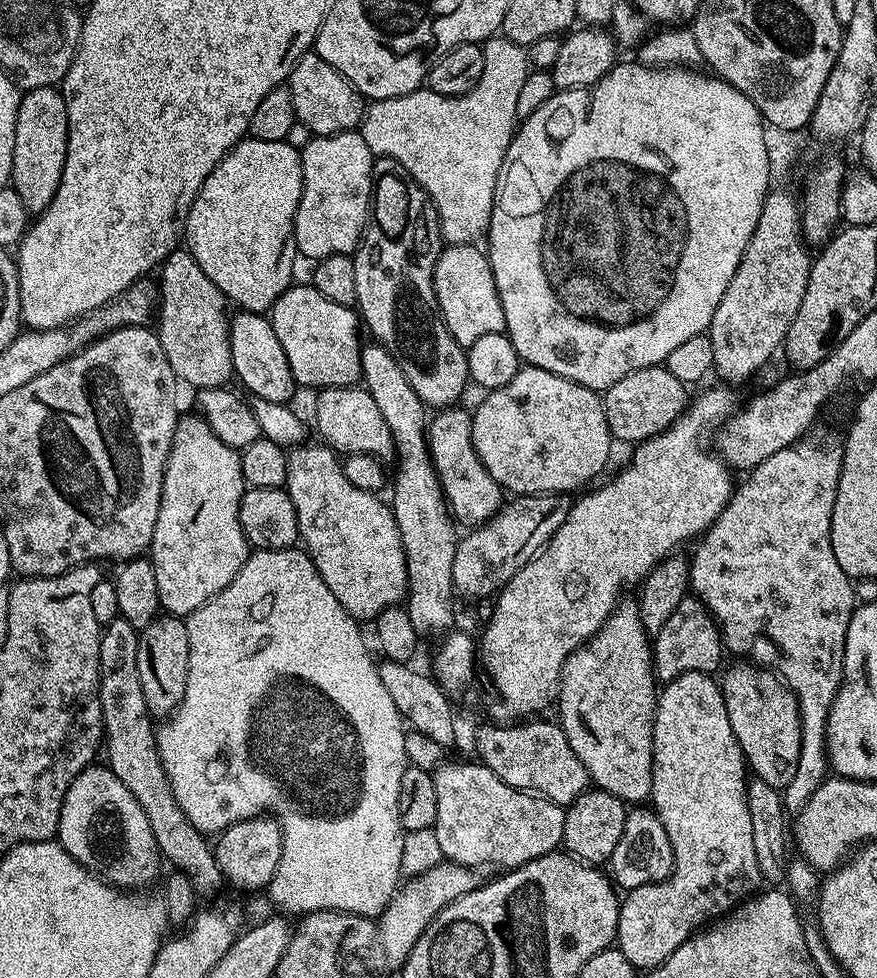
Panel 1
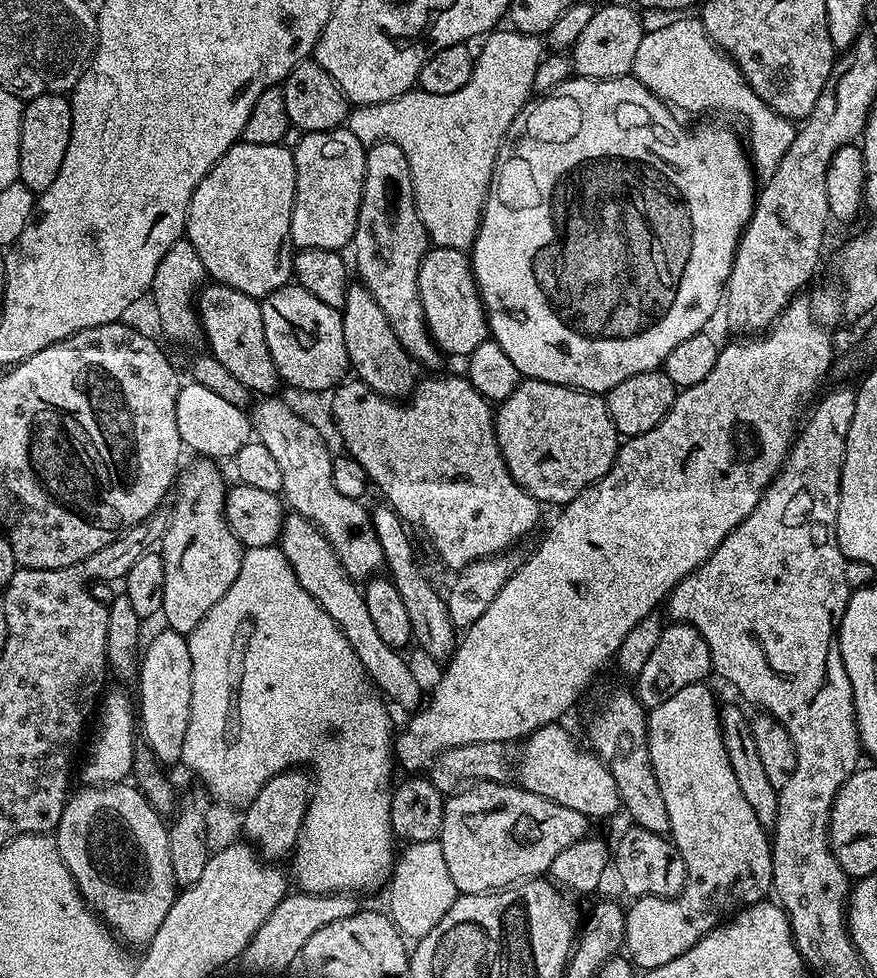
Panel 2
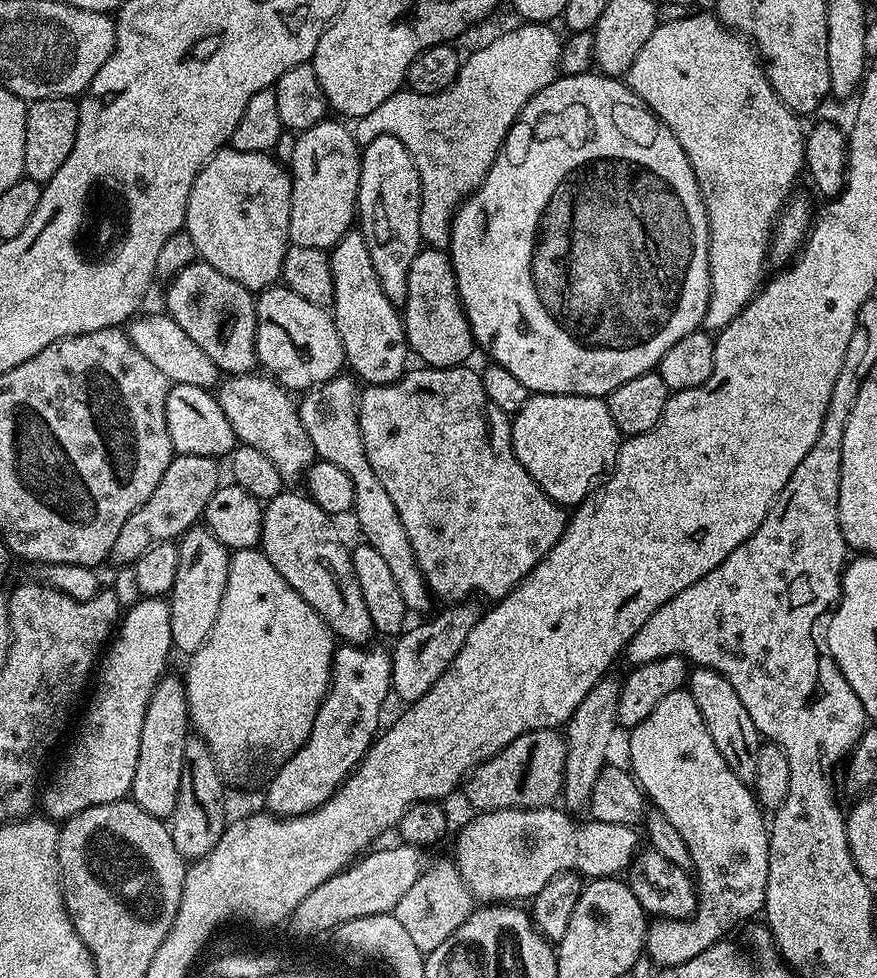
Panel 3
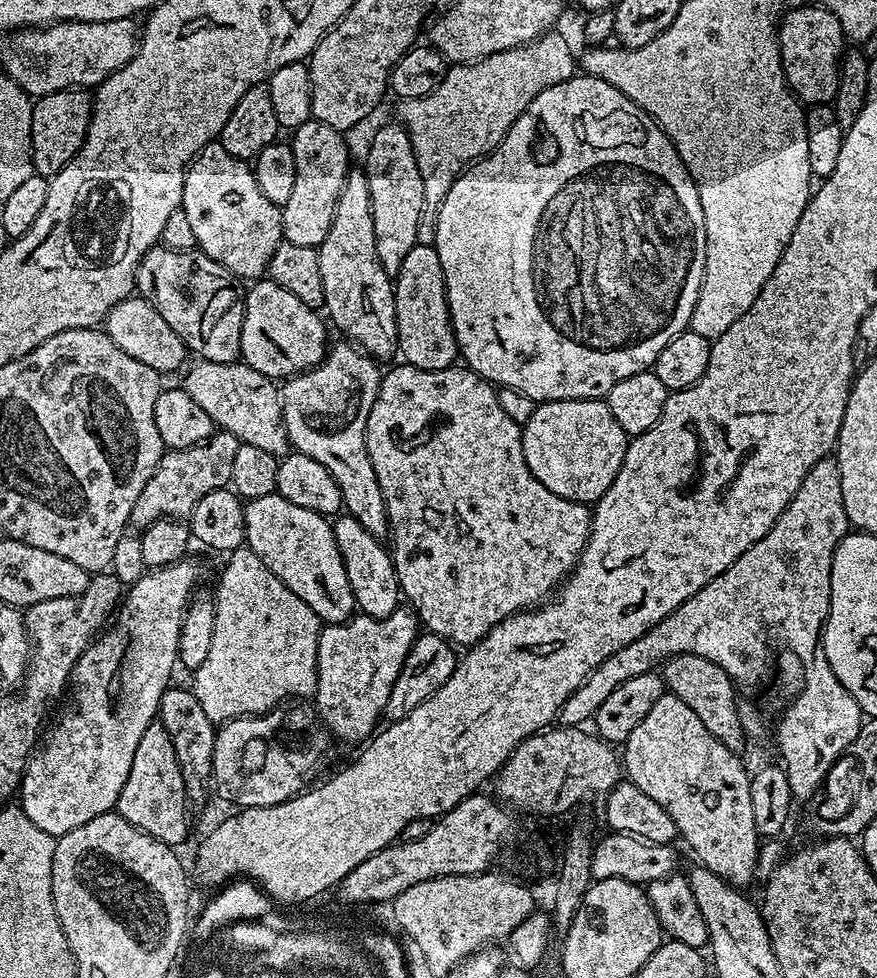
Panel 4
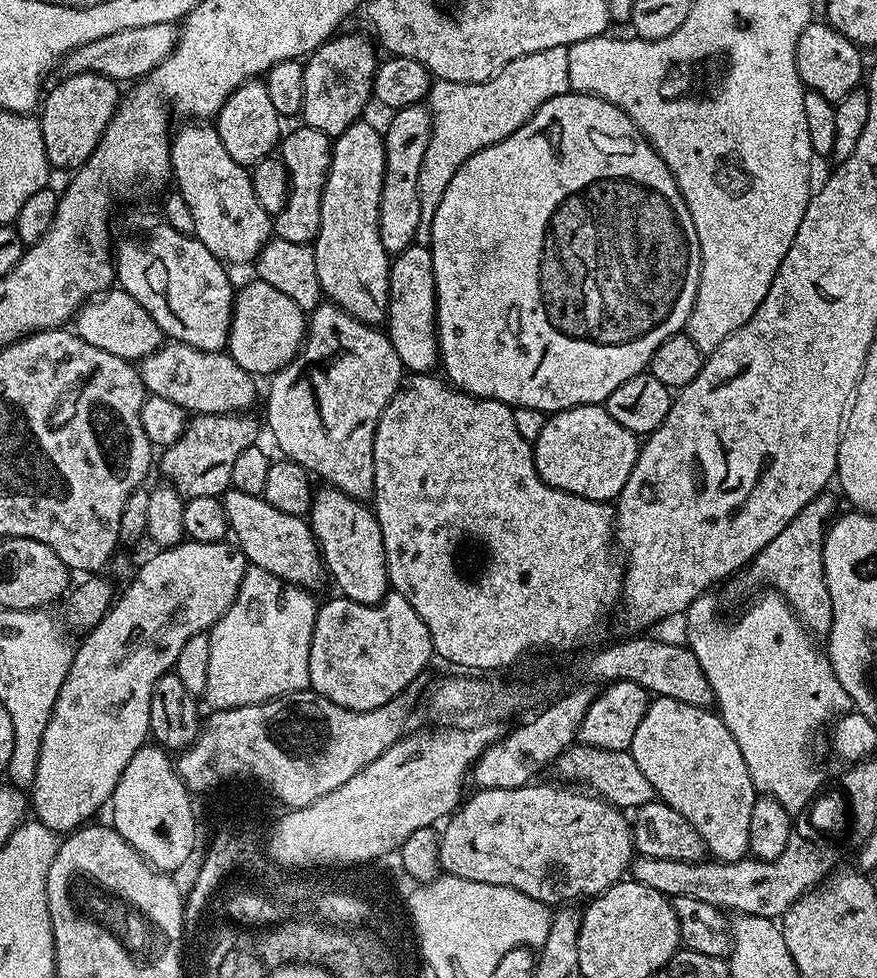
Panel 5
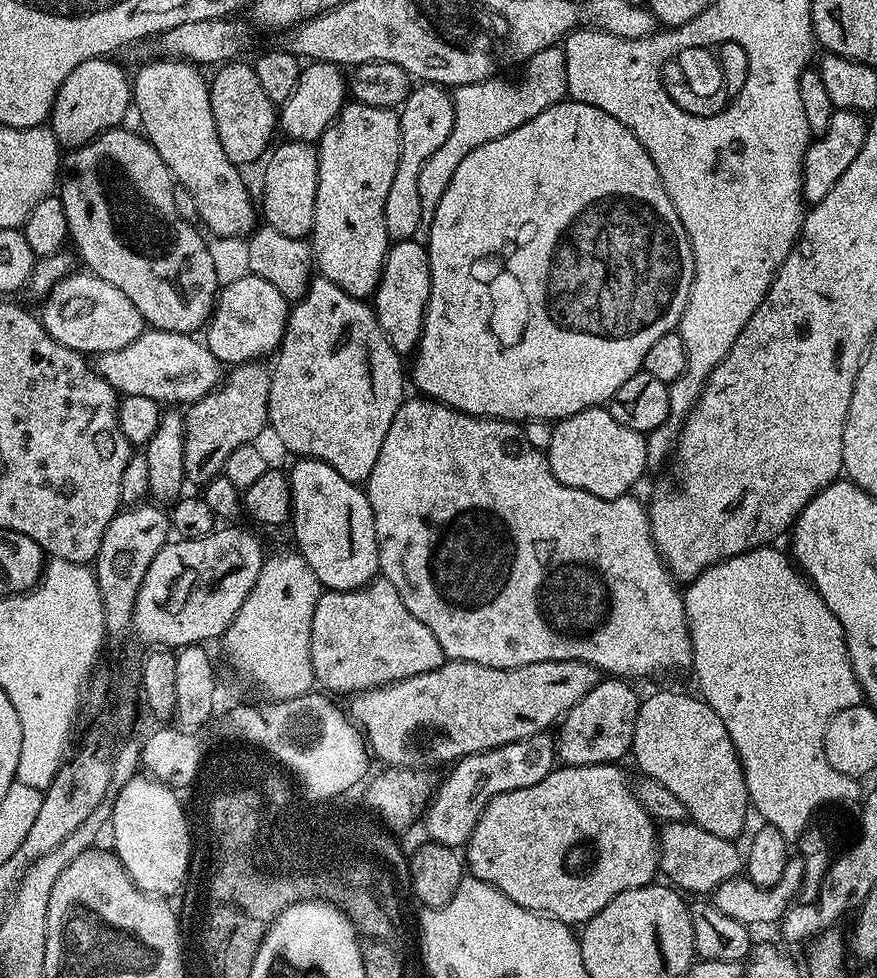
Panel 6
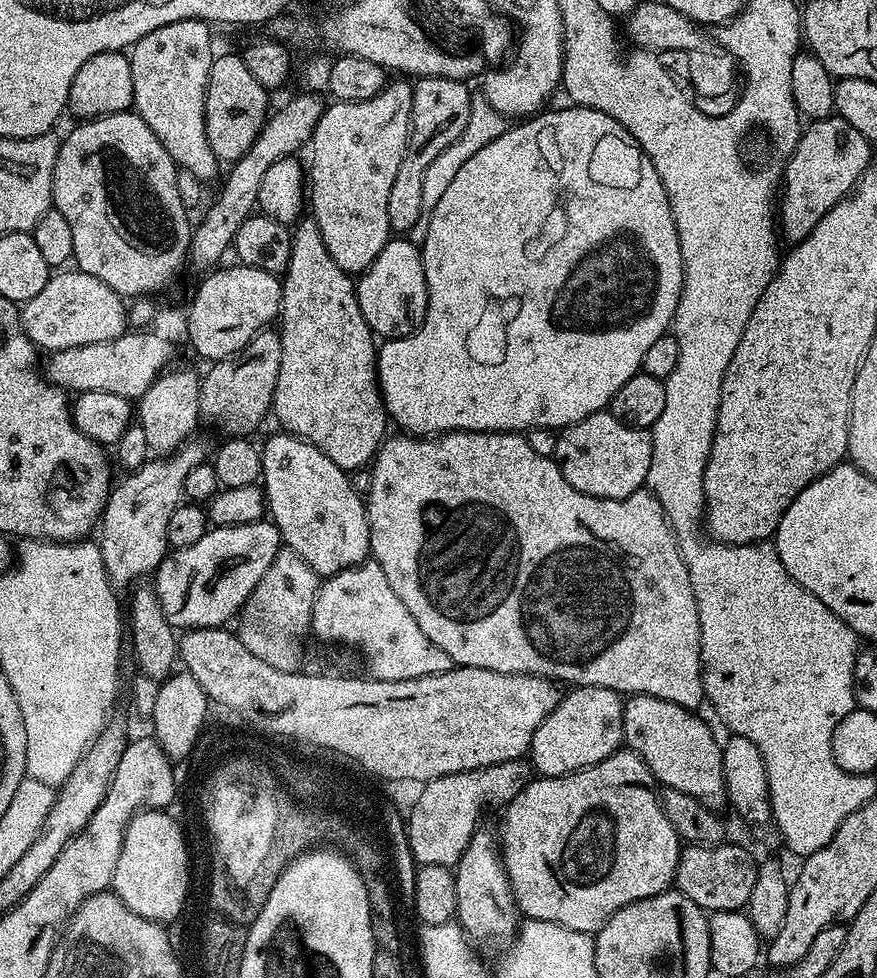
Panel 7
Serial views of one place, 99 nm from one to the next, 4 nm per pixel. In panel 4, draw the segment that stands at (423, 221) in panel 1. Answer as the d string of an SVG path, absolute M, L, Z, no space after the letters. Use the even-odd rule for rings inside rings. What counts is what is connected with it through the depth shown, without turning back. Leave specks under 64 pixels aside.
M384 124L373 134L362 170L368 175L370 186L370 206L374 214L374 246L378 250L378 262L382 262L389 274L395 274L402 266L406 254L410 254L410 250L417 244L420 216L424 212L422 174L418 174L414 146L403 124Z

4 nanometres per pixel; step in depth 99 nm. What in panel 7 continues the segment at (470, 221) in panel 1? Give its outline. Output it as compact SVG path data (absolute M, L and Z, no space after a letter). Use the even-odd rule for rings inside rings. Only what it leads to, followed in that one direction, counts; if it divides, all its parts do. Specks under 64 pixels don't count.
M473 95L466 130L462 130L462 134L458 134L458 138L454 138L454 142L450 142L450 146L446 146L446 150L442 150L442 154L438 154L438 158L434 158L434 162L430 162L430 166L426 166L426 174L422 178L422 214L418 214L418 222L414 222L414 226L406 234L410 243L417 246L424 245L426 234L430 230L430 218L434 206L438 206L438 201L442 199L442 194L449 188L450 182L458 175L458 170L462 170L463 164L469 158L474 158L474 154L478 154L478 150L482 150L482 146L490 146L490 142L494 142L494 138L502 138L502 134L509 126L509 117L494 110L494 106L490 106L490 102L484 99L483 95Z

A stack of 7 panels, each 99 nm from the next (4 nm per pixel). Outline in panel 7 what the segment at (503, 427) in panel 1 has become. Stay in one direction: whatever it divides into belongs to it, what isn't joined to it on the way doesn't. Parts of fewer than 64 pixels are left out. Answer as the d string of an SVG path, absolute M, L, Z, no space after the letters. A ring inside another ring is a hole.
M611 411L595 412L586 418L582 418L582 422L572 424L569 428L563 429L556 437L556 455L554 457L556 465L562 470L562 474L566 478L566 482L570 482L570 486L574 486L574 490L582 490L582 494L590 494L597 496L603 500L625 500L630 494L641 491L645 487L648 471L650 470L650 454L652 453L652 434L647 428L628 428L622 422L618 422L618 418L614 418Z

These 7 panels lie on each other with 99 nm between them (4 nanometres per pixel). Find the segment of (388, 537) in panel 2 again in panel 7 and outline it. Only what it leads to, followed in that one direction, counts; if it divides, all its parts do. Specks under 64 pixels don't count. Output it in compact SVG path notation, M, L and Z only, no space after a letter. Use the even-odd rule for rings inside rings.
M297 220L291 233L290 262L280 286L282 362L271 411L285 433L318 446L334 466L352 474L371 465L390 428L376 382L378 340L362 318L353 277L330 258L315 220Z

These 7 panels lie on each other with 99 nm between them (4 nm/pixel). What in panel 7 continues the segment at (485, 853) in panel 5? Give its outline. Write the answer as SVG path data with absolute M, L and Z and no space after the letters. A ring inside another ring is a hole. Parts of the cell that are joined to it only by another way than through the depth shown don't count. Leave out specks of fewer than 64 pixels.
M621 750L610 758L598 762L589 768L577 772L569 772L567 776L540 776L528 781L527 786L518 793L513 800L507 801L504 812L504 821L498 827L498 843L500 858L504 862L504 869L512 887L512 897L516 900L516 907L527 919L554 922L566 926L575 932L599 932L600 927L606 923L622 906L630 906L630 902L638 902L642 898L650 898L659 892L667 892L673 887L676 879L676 867L680 857L682 841L670 818L666 818L657 789L652 789L654 781L652 772L642 762L638 753L631 750Z

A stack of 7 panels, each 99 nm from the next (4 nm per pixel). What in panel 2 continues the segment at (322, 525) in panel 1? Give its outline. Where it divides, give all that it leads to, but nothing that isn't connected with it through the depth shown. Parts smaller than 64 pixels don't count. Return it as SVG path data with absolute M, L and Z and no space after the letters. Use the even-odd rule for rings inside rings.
M276 398L257 399L260 401L251 405L250 419L255 439L270 450L282 469L282 496L287 507L308 519L325 536L348 576L356 582L375 577L381 571L384 555L372 529L369 509L364 509L359 500L338 494L332 478L333 453L328 452L319 430L312 428L311 422L303 420L286 401L272 399Z

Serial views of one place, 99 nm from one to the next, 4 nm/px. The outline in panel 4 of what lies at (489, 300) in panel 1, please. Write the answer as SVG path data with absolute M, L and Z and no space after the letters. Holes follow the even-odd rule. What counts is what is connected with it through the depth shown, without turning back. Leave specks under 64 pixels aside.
M417 243L413 246L410 254L406 254L400 269L394 274L394 287L398 352L403 363L412 364L418 370L442 370L453 367L458 360L456 335L452 329L448 309L442 262L438 262L438 254L433 245Z

